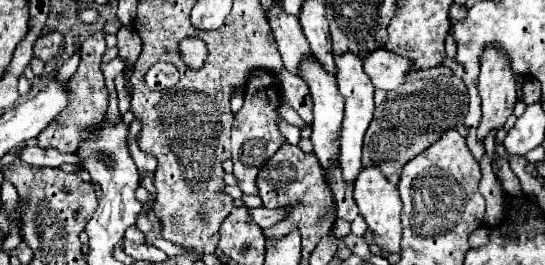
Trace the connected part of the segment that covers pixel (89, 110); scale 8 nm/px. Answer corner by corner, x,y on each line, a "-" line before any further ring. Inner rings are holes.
95,33
85,39
81,45
81,61
77,71
71,75
67,81
67,93
69,93
69,105
55,117
55,121
45,127
37,135
37,145
39,147
55,147
63,153
75,153
79,149
79,143
85,139
95,137
99,131
99,123
103,121
103,115
107,111
107,89
103,81
103,73
99,69
101,57
105,53
105,33

